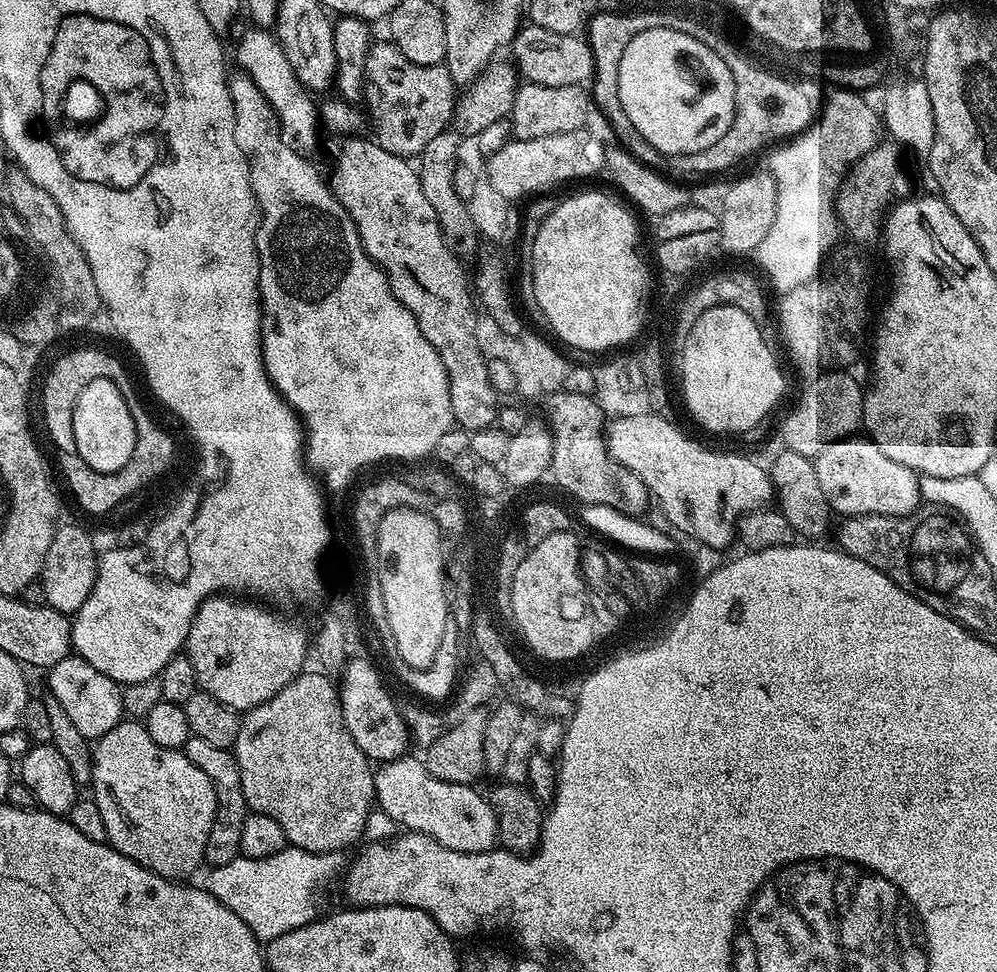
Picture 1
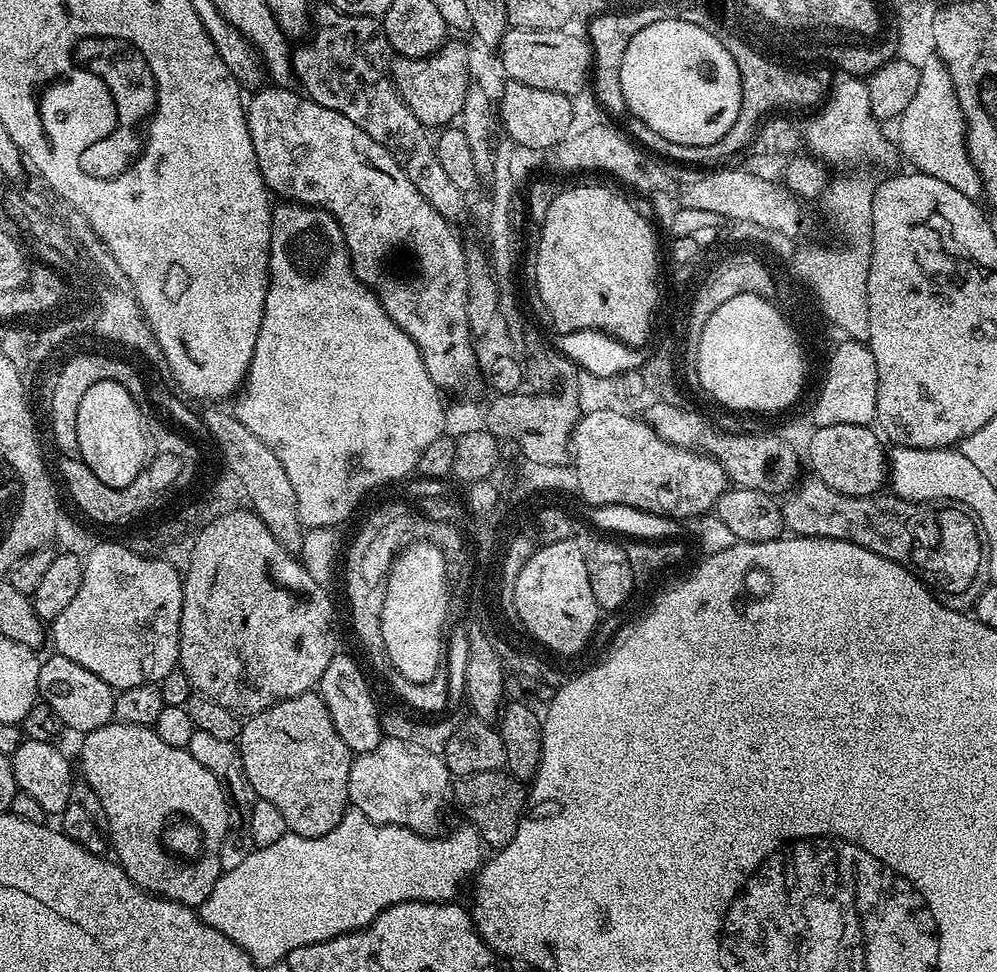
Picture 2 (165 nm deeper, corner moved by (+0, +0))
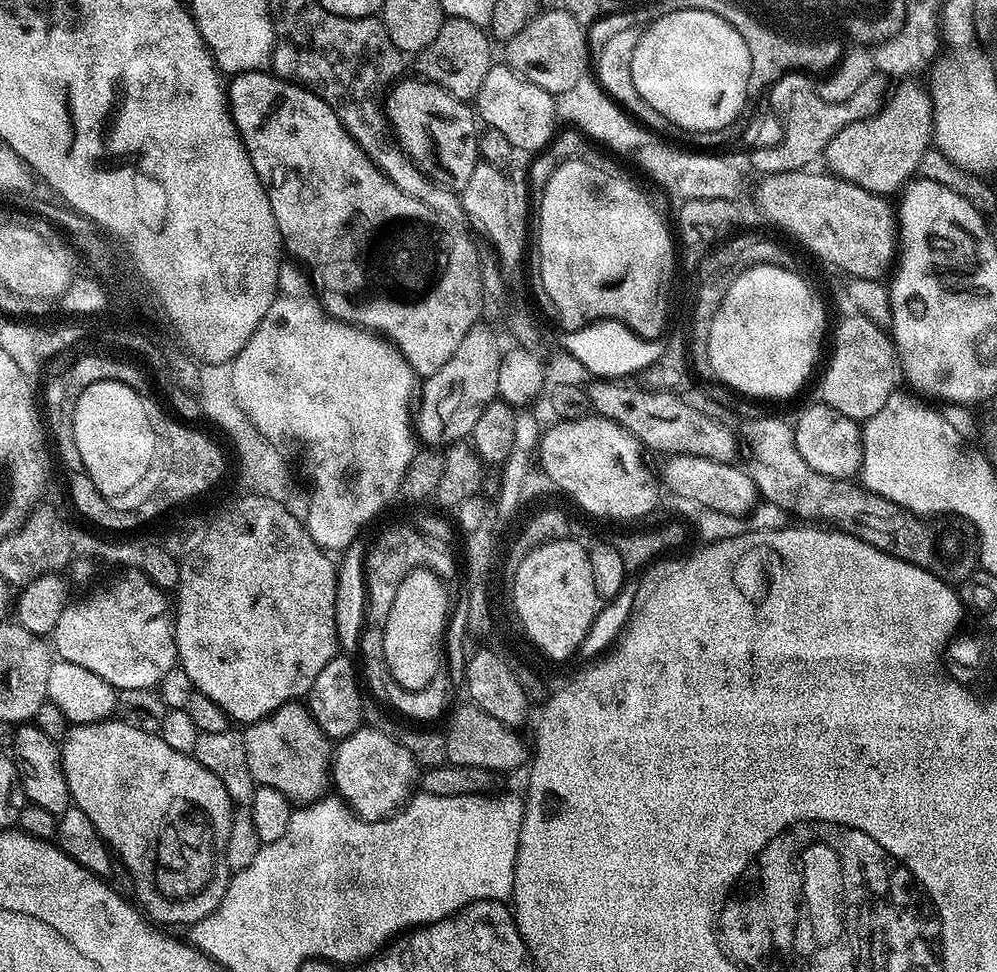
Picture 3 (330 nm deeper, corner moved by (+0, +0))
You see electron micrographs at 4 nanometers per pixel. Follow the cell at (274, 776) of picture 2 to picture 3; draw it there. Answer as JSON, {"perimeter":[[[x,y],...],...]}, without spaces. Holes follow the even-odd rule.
{"perimeter":[[[289,702],[284,704],[277,712],[272,712],[266,718],[262,718],[258,722],[247,725],[247,727],[243,729],[243,733],[244,745],[246,746],[246,766],[250,766],[250,774],[256,779],[257,785],[278,790],[283,796],[293,802],[311,802],[319,800],[321,796],[325,795],[327,788],[324,787],[329,787],[330,784],[330,738],[320,729],[318,722],[314,722],[311,712],[308,711],[303,703]]]}

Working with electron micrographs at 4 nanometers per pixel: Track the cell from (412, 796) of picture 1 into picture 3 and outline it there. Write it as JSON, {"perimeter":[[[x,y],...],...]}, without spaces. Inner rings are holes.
{"perimeter":[[[362,726],[335,745],[330,780],[341,800],[362,820],[383,820],[409,799],[418,765],[404,745],[380,729]]]}

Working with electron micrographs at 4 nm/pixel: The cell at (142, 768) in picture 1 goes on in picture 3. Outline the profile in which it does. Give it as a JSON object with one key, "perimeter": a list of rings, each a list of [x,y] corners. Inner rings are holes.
{"perimeter":[[[115,718],[93,724],[71,725],[60,744],[60,761],[66,774],[66,786],[70,786],[74,807],[82,810],[82,814],[86,814],[90,822],[94,822],[94,830],[98,830],[100,837],[114,853],[115,859],[124,864],[126,870],[130,872],[136,891],[135,903],[139,905],[143,915],[149,921],[160,926],[168,926],[164,924],[191,926],[215,910],[218,902],[222,902],[222,894],[226,894],[226,886],[230,879],[226,866],[226,842],[230,838],[234,807],[226,786],[222,786],[222,781],[216,775],[210,774],[210,770],[206,770],[206,766],[202,766],[202,762],[198,762],[195,756],[166,746],[166,742],[162,742],[162,738],[157,733],[137,730],[134,726],[126,726],[121,720]]]}

